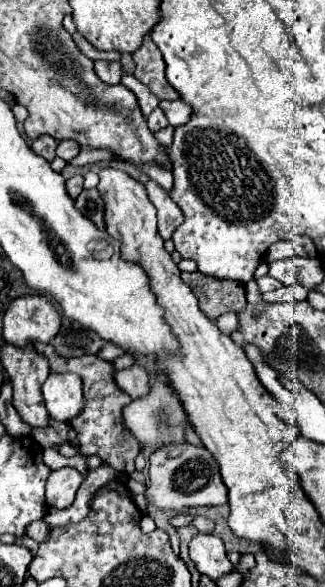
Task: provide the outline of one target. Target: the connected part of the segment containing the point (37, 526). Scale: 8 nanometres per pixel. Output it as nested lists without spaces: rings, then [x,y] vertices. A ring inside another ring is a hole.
[[[38,520],[27,527],[26,535],[41,543],[49,537],[50,529],[51,527],[44,520]]]

